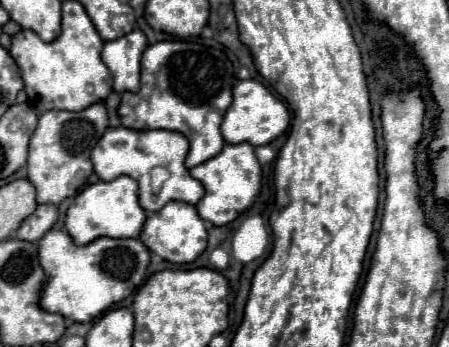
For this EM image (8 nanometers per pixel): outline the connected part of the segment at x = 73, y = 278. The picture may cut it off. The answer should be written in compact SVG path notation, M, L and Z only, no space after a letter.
M51 229L39 241L39 261L47 273L41 307L71 321L93 321L143 285L149 257L151 253L141 239L99 237L93 243L79 247L67 231Z

